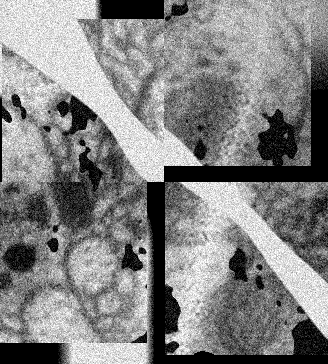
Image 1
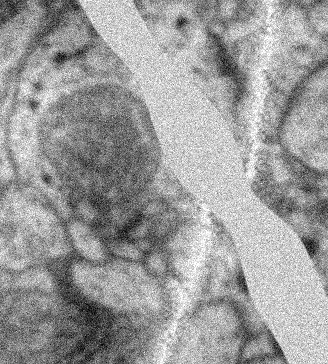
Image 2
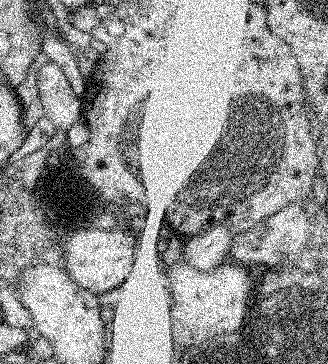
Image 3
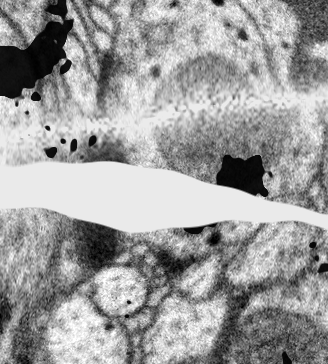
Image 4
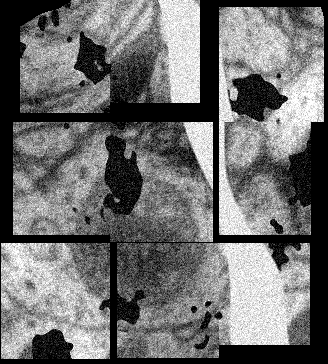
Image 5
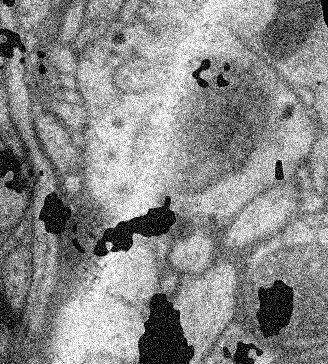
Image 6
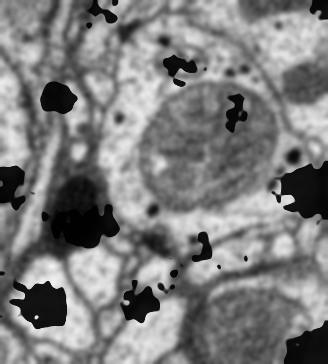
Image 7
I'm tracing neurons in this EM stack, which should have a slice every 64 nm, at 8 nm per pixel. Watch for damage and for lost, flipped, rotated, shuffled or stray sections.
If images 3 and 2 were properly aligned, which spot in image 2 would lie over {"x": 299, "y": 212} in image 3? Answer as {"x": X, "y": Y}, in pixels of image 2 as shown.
{"x": 34, "y": 203}

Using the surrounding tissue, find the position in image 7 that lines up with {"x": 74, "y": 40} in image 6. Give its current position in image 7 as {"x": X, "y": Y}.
{"x": 124, "y": 12}

